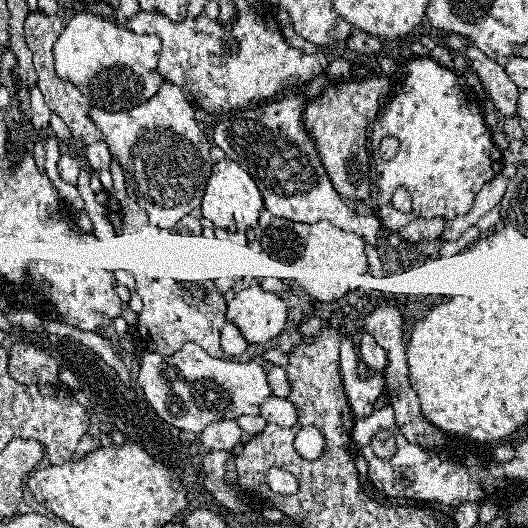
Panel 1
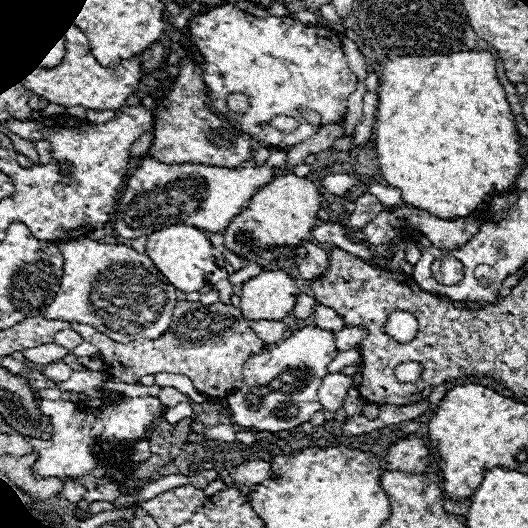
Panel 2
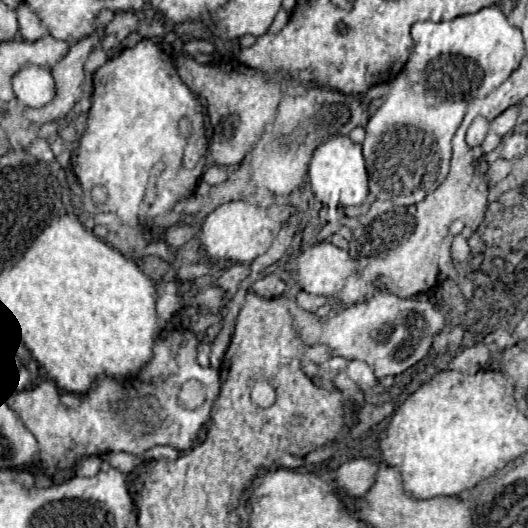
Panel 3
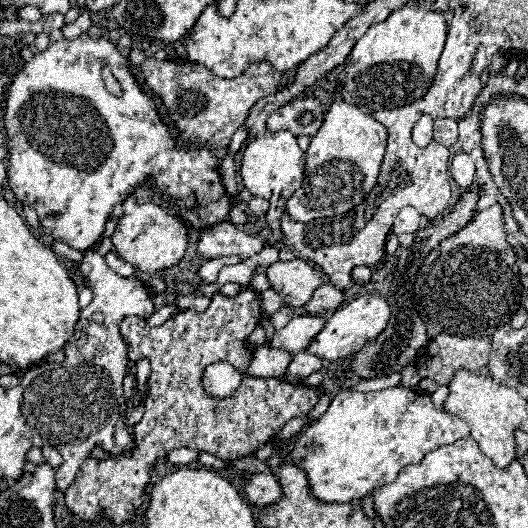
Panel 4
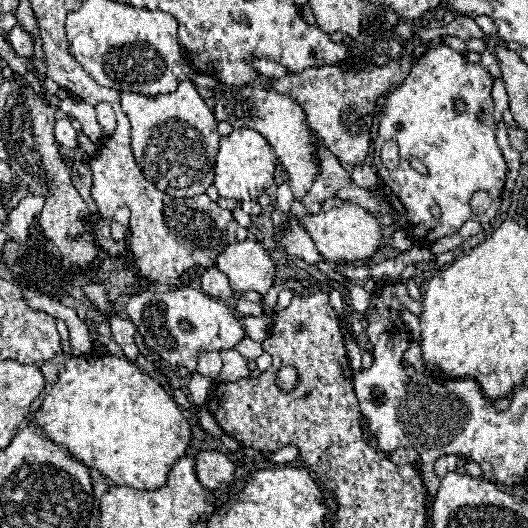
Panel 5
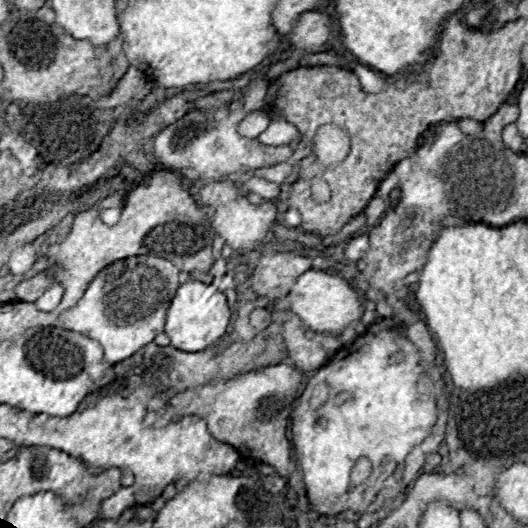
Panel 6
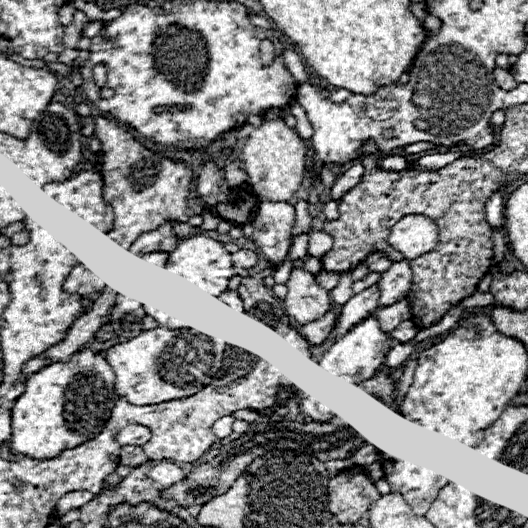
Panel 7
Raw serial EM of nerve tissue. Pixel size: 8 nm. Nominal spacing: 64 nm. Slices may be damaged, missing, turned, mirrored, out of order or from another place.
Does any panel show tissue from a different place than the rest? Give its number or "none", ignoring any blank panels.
none

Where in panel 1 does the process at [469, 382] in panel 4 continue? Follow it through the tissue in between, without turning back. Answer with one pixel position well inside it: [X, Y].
[0, 477]

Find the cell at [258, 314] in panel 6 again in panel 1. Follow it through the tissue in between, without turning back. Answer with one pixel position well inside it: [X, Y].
[283, 164]

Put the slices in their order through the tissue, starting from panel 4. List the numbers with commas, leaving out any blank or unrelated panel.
4, 7, 6, 5, 3, 2, 1

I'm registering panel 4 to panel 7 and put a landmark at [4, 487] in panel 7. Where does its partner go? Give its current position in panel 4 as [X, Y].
[483, 8]

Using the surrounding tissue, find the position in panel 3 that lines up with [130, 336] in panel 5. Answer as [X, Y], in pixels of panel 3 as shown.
[442, 348]

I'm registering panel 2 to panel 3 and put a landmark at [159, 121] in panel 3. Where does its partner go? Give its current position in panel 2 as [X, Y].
[249, 79]

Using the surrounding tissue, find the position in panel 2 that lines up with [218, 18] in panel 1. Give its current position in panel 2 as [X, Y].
[36, 162]

